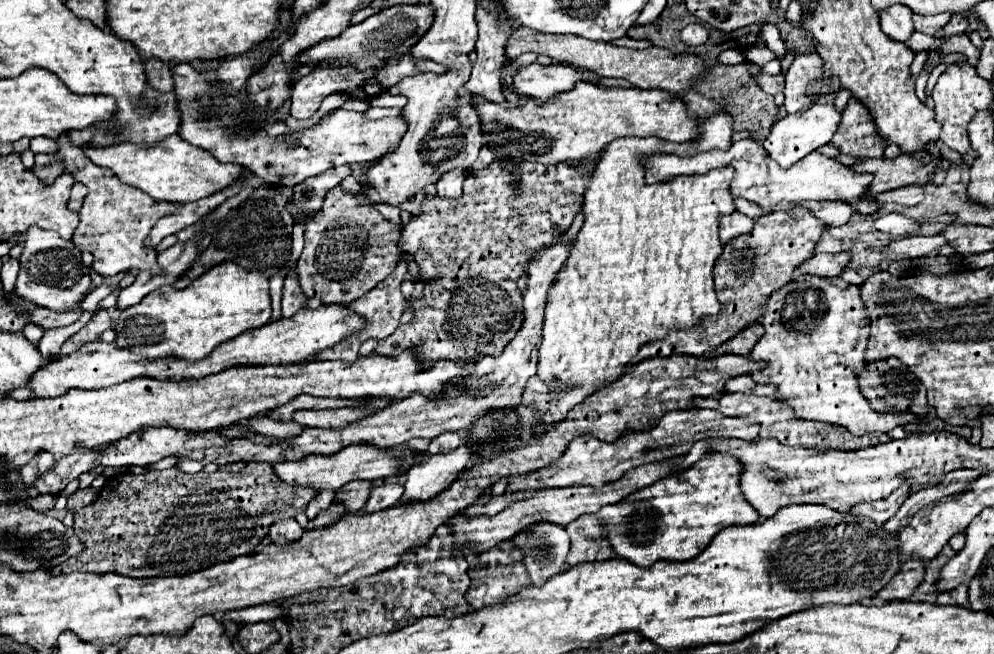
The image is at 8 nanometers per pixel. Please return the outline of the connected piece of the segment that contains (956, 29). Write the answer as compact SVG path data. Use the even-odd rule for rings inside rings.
M953 14L951 20L939 28L939 40L943 40L945 36L959 36L959 34L965 34L969 28L969 20L963 16L963 14Z

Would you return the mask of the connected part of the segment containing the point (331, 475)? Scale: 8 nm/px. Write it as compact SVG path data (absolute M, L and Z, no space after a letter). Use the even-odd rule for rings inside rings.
M351 444L335 454L329 456L309 456L299 462L279 462L273 466L275 474L291 484L291 486L307 486L315 490L339 490L343 484L355 478L365 478L365 480L377 480L385 476L395 476L401 472L401 458L395 458L389 454L389 450L373 446L373 444Z

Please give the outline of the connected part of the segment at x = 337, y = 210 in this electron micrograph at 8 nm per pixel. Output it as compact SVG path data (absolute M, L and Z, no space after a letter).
M339 186L329 196L341 196L341 206L327 206L325 214L307 224L305 248L297 262L299 284L305 296L319 298L323 304L351 304L385 280L401 260L409 262L411 254L399 248L403 230L399 224L383 218L373 206L353 204L353 196L343 196Z

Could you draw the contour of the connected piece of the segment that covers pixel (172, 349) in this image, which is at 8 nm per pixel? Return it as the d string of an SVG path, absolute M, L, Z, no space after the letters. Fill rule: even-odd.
M225 262L205 272L183 290L155 290L139 304L125 308L115 324L115 344L129 352L139 352L149 362L167 358L195 362L207 358L219 344L237 338L245 330L265 326L269 318L269 280L259 272L249 272L237 264Z

